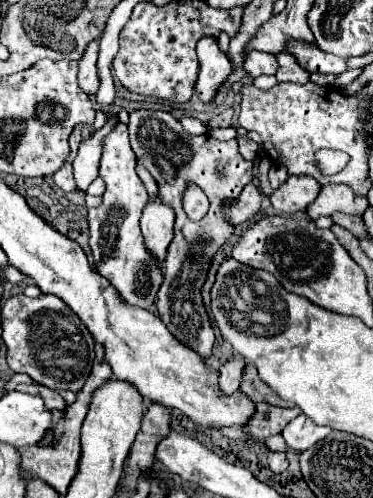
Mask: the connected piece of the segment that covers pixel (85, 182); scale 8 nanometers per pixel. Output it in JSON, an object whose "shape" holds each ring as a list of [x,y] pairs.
{"shape":[[[109,117],[107,125],[97,129],[89,141],[83,141],[83,145],[79,145],[79,153],[77,159],[73,161],[73,173],[75,173],[75,181],[79,185],[81,191],[85,191],[89,187],[89,183],[99,175],[99,159],[101,159],[101,139],[111,131],[115,117]]]}

